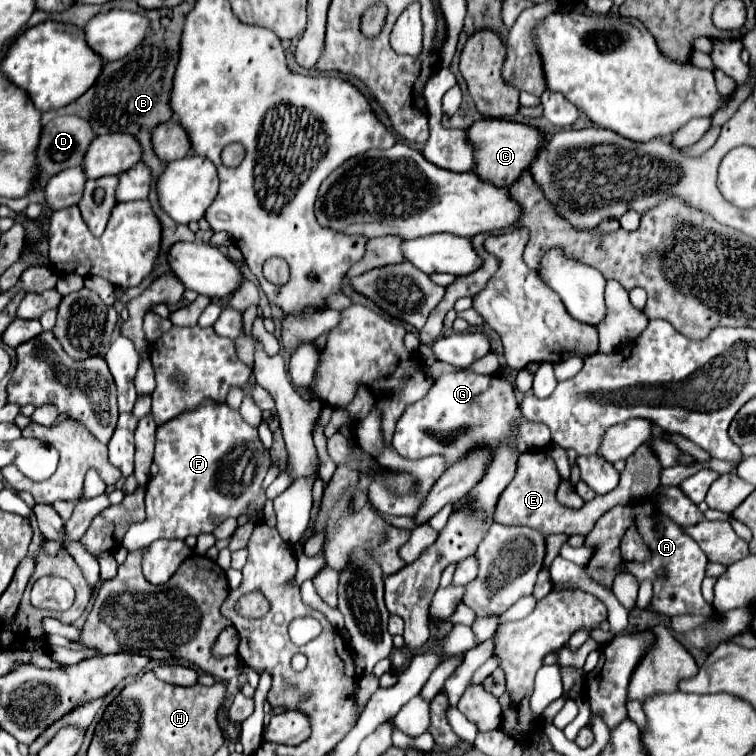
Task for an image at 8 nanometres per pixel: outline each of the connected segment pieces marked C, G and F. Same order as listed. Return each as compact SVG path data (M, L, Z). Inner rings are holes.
M501 118L477 120L467 130L467 134L471 144L477 148L475 172L481 176L481 180L505 188L515 184L521 178L521 172L529 170L529 164L533 164L533 156L537 156L537 148L541 148L541 140L545 140L545 134L539 128L515 120L501 120Z
M461 370L457 374L441 376L423 400L405 408L393 434L393 446L405 458L443 454L449 468L469 448L483 444L495 448L501 440L509 438L509 422L517 418L521 420L521 430L517 436L517 448L521 454L551 444L549 428L545 424L531 424L521 416L513 384L509 384L503 376L483 376Z
M203 400L197 408L181 412L173 420L157 426L155 432L155 460L159 472L149 478L145 488L145 512L147 518L133 524L123 538L127 550L149 546L159 538L181 538L199 536L213 532L215 526L227 518L239 518L247 514L247 508L257 508L257 516L265 506L265 490L261 488L267 470L271 468L269 450L261 444L259 434L253 426L241 420L239 410L227 404L215 404L215 400Z

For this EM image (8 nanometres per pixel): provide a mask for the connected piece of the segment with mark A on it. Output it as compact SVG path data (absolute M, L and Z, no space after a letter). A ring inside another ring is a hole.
M649 498L635 504L613 506L585 536L585 546L593 548L593 556L585 566L585 572L593 582L611 590L613 580L623 572L635 576L639 584L649 580L653 584L653 600L649 604L653 614L673 618L683 614L705 616L715 612L701 596L707 556L679 524L663 516L661 510L657 512L657 506ZM661 570L665 570L665 574L657 574Z

